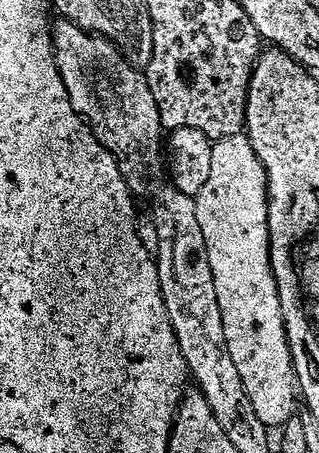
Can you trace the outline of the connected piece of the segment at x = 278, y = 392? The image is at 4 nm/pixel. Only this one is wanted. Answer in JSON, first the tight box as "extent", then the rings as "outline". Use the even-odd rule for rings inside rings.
{"extent":[194,133,297,428],"outline":[[[246,133],[226,134],[212,145],[211,175],[209,180],[205,180],[201,192],[194,195],[194,199],[197,224],[201,224],[201,232],[205,236],[217,304],[225,324],[229,356],[233,356],[233,364],[237,364],[245,392],[259,419],[268,428],[282,427],[292,417],[295,398],[297,402],[297,383],[295,368],[291,364],[291,349],[287,343],[287,330],[283,326],[279,289],[271,271],[271,245],[267,231],[267,174]]]}

